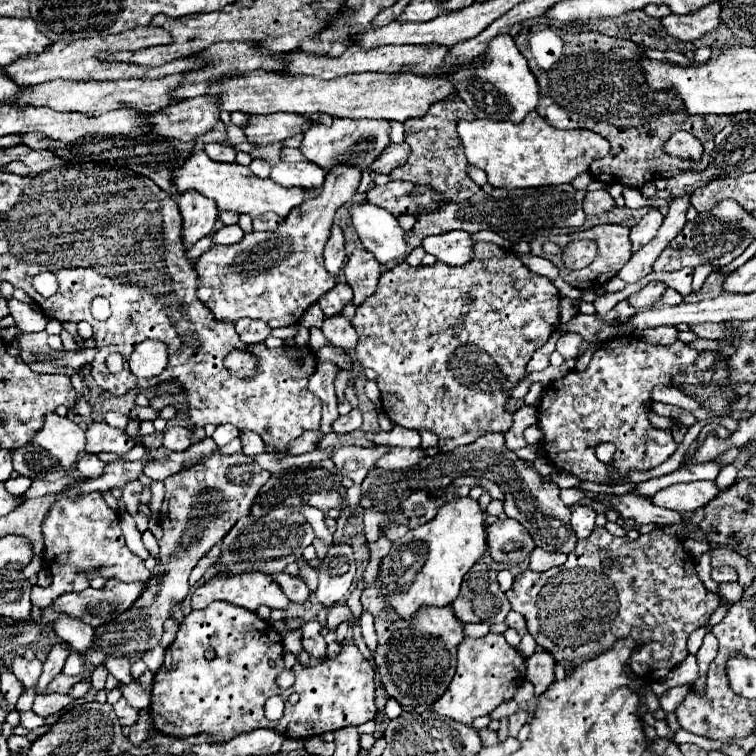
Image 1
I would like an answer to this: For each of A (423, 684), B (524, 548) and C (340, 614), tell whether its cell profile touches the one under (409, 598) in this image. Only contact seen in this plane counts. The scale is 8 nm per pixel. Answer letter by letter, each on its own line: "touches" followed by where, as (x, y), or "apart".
A: touches (394, 609)
B: touches (486, 538)
C: apart

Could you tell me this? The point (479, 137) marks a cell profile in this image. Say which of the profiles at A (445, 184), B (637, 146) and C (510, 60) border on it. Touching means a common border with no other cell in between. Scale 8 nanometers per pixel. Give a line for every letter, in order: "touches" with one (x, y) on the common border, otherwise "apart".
A: touches (460, 140)
B: touches (581, 128)
C: touches (504, 120)

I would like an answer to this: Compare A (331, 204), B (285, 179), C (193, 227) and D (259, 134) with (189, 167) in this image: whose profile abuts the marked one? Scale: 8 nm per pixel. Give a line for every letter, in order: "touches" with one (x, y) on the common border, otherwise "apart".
A: touches (293, 208)
B: touches (286, 187)
C: touches (203, 196)
D: apart

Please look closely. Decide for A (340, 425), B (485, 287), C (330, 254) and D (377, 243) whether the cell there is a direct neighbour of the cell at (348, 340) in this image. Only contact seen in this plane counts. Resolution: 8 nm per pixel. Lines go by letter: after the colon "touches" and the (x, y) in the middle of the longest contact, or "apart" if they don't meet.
A: apart
B: touches (357, 335)
C: apart
D: apart

